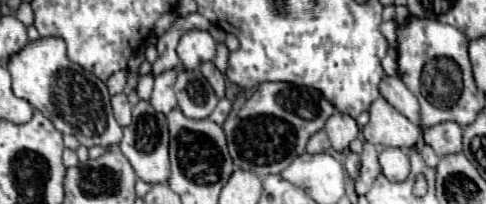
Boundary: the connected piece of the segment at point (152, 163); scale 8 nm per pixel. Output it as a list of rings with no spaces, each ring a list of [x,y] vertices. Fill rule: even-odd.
[[[139,101],[133,107],[133,121],[131,125],[123,127],[123,139],[119,143],[123,155],[133,165],[139,179],[155,185],[155,183],[167,183],[169,179],[169,133],[167,133],[167,121],[165,115],[155,111],[149,101]]]

